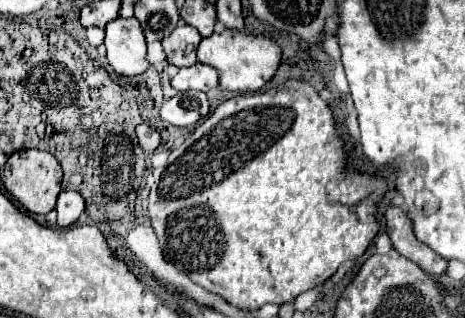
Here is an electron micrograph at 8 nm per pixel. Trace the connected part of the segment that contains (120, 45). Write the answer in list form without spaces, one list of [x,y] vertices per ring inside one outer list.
[[[116,18],[106,26],[104,46],[110,66],[122,76],[138,76],[148,68],[146,40],[136,18]]]

